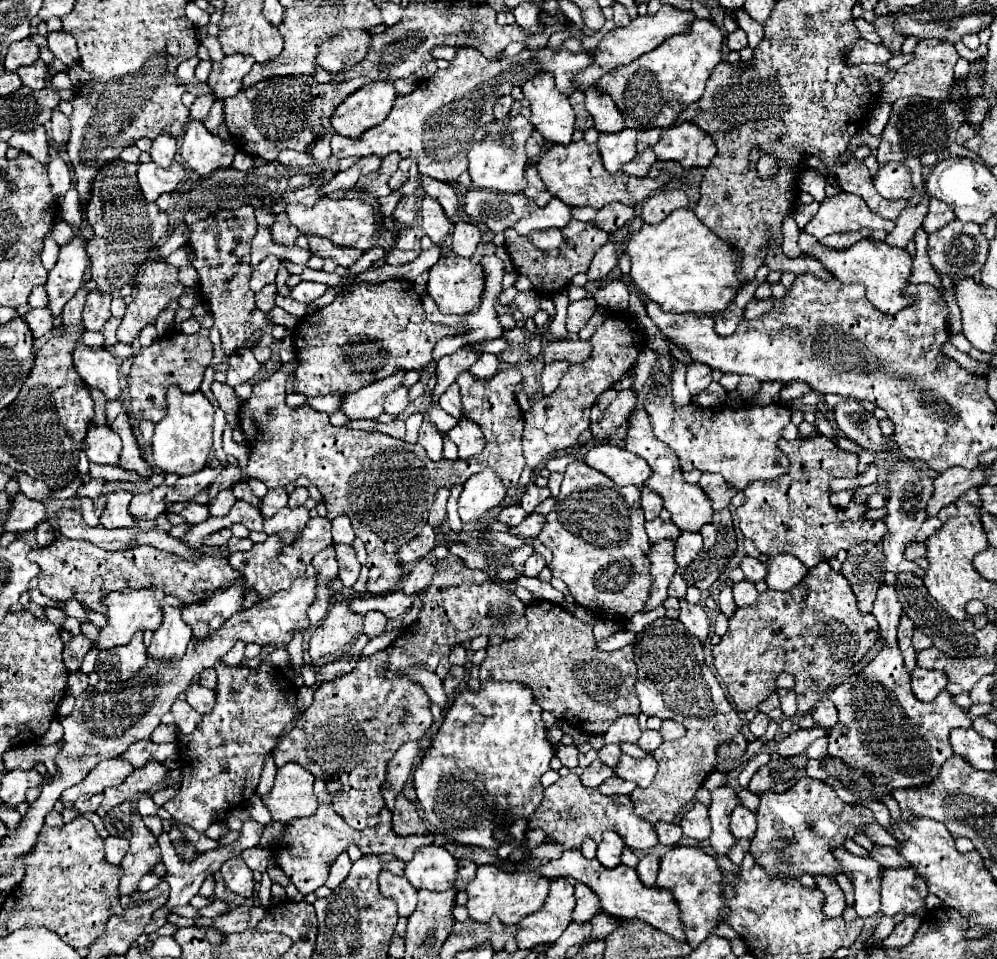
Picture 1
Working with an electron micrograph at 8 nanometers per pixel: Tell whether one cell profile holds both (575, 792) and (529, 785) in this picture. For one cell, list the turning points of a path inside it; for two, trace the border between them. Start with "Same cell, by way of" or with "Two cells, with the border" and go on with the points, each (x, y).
Two cells, with the border (529, 819), (531, 819), (531, 817), (534, 815), (534, 812), (536, 812), (536, 810), (540, 807), (540, 804), (542, 803), (544, 797), (545, 789)

